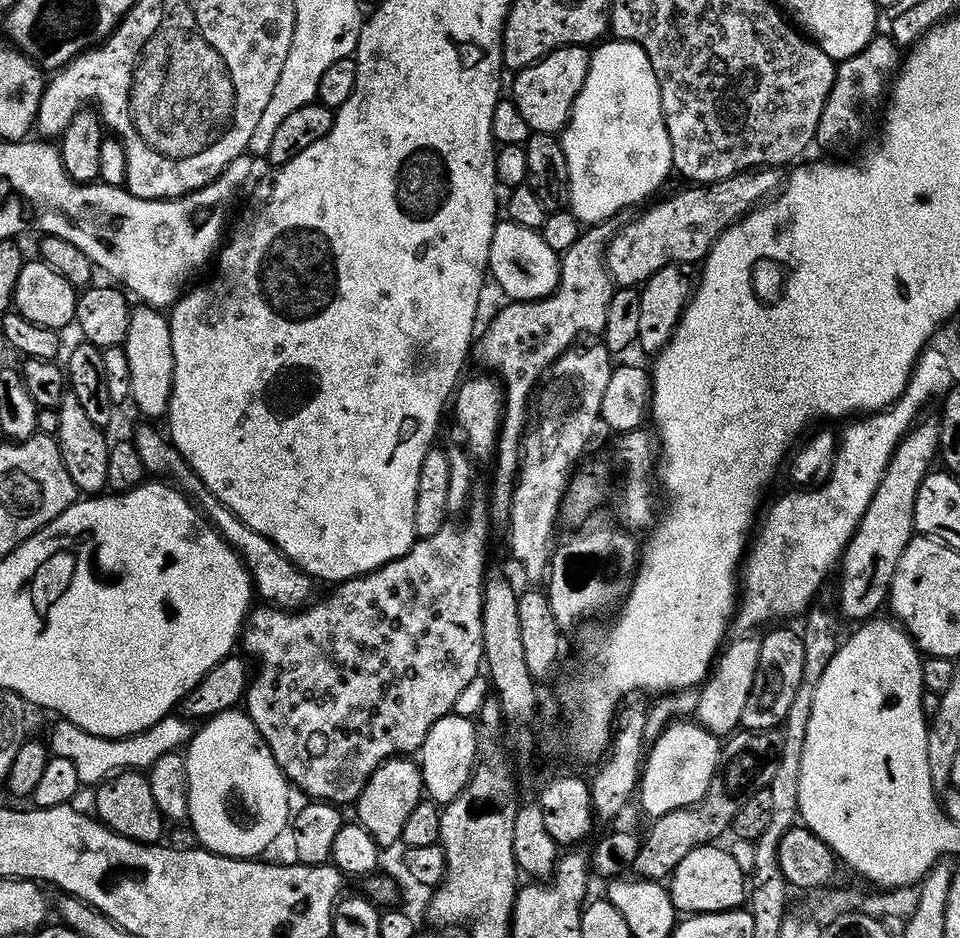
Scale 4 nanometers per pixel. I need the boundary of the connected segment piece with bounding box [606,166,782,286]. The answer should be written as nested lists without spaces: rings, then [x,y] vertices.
[[[772,166],[753,168],[747,172],[739,172],[725,180],[719,180],[713,184],[703,186],[684,186],[681,192],[668,196],[665,200],[657,199],[653,208],[645,207],[641,216],[633,218],[629,224],[620,224],[618,231],[606,246],[606,263],[608,271],[614,277],[615,283],[620,286],[642,286],[662,266],[667,264],[679,264],[689,266],[695,262],[703,261],[712,243],[741,216],[752,211],[761,202],[767,201],[781,187],[782,176],[779,176],[777,169]]]

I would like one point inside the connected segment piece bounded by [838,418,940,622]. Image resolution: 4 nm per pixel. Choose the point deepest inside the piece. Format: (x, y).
(867, 567)

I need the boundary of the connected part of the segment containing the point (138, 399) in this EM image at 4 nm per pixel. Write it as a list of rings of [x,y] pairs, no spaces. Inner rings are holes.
[[[151,306],[133,307],[130,326],[126,326],[126,338],[122,347],[130,362],[131,403],[136,403],[137,410],[144,415],[141,417],[163,417],[168,411],[168,399],[174,378],[172,331],[168,325],[167,315],[161,309]]]

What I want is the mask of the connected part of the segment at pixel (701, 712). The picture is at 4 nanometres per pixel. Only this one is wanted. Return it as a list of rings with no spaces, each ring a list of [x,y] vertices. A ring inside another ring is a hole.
[[[744,634],[731,644],[723,645],[718,659],[713,663],[707,680],[699,685],[700,697],[696,700],[695,723],[708,731],[719,733],[725,728],[725,733],[732,734],[740,728],[742,710],[750,698],[750,689],[754,687],[754,674],[758,674],[758,654],[760,653],[760,636]]]

